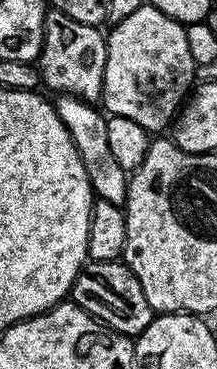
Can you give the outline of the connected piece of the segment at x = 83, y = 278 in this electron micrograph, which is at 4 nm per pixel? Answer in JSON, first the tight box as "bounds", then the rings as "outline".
{"bounds":[69,261,156,336],"outline":[[[87,261],[82,271],[76,276],[69,297],[77,306],[84,308],[98,322],[104,323],[109,330],[115,330],[127,336],[137,336],[148,328],[148,324],[156,317],[156,312],[148,304],[148,296],[144,296],[144,288],[140,288],[140,280],[127,268],[125,261],[91,262]]]}

